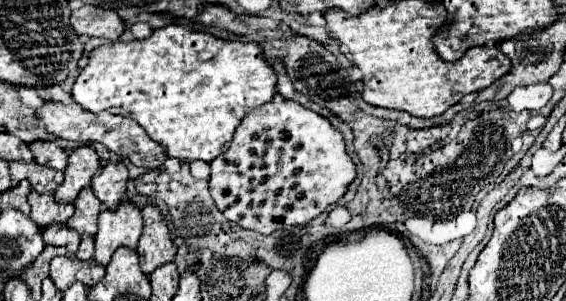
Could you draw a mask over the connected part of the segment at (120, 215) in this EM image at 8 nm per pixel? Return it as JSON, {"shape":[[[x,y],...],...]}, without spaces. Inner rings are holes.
{"shape":[[[124,201],[116,211],[102,211],[98,217],[98,233],[96,233],[96,249],[94,261],[100,265],[108,265],[112,253],[118,247],[136,249],[136,243],[142,235],[142,215],[140,209],[132,203]]]}

